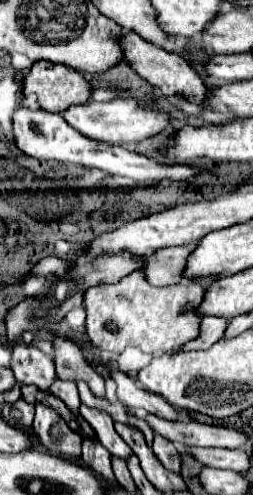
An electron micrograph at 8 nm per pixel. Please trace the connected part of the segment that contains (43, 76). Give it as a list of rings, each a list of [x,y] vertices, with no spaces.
[[[46,60],[34,62],[22,80],[22,96],[36,94],[46,112],[64,112],[72,104],[84,104],[90,98],[90,84],[76,70]]]

